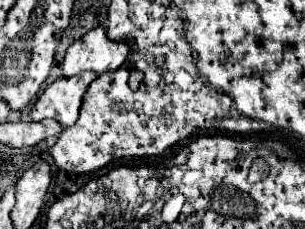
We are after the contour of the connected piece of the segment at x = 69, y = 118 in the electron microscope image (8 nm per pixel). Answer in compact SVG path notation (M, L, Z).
M80 73L76 77L58 79L44 89L38 101L32 105L30 119L54 119L62 127L70 127L78 119L78 111L82 105L82 95L86 93L88 85L96 79L94 73Z

